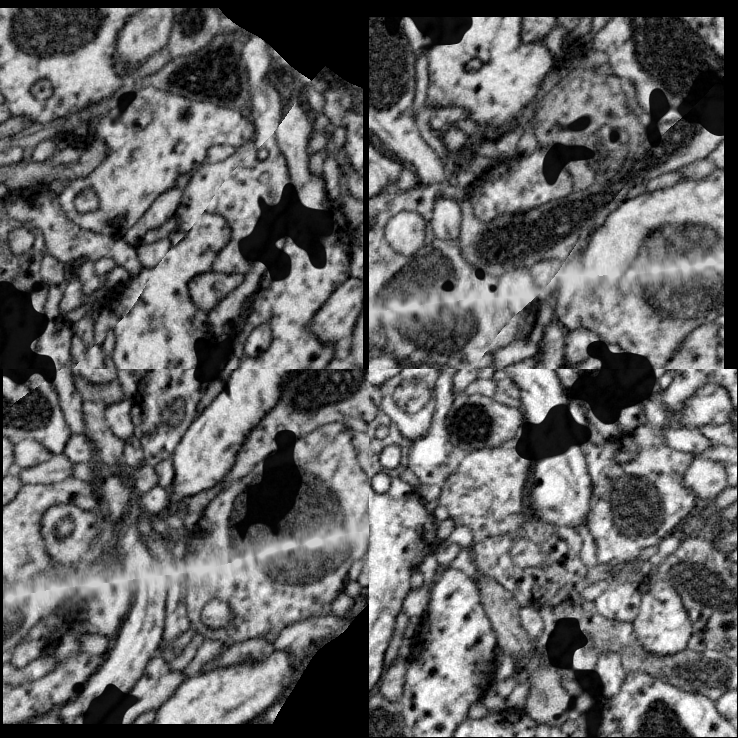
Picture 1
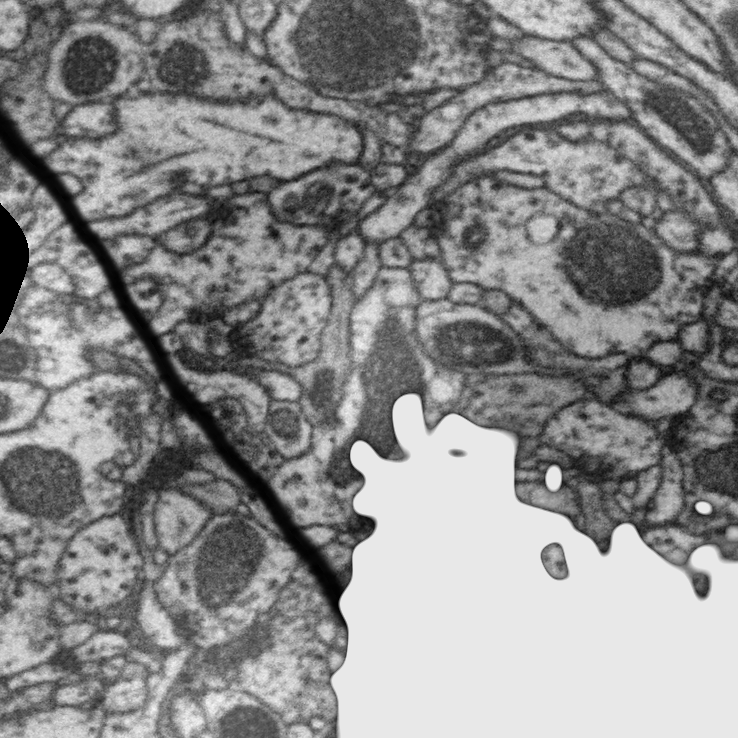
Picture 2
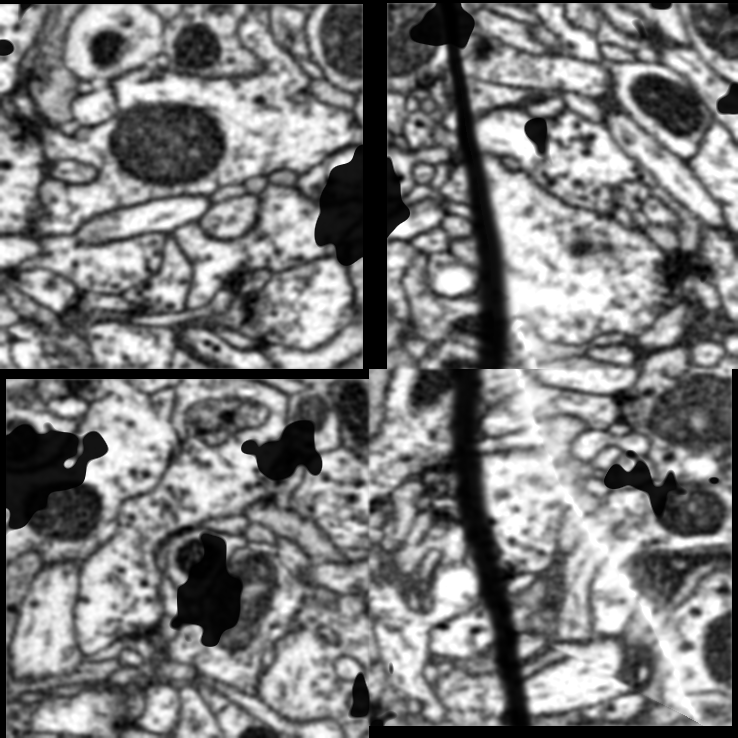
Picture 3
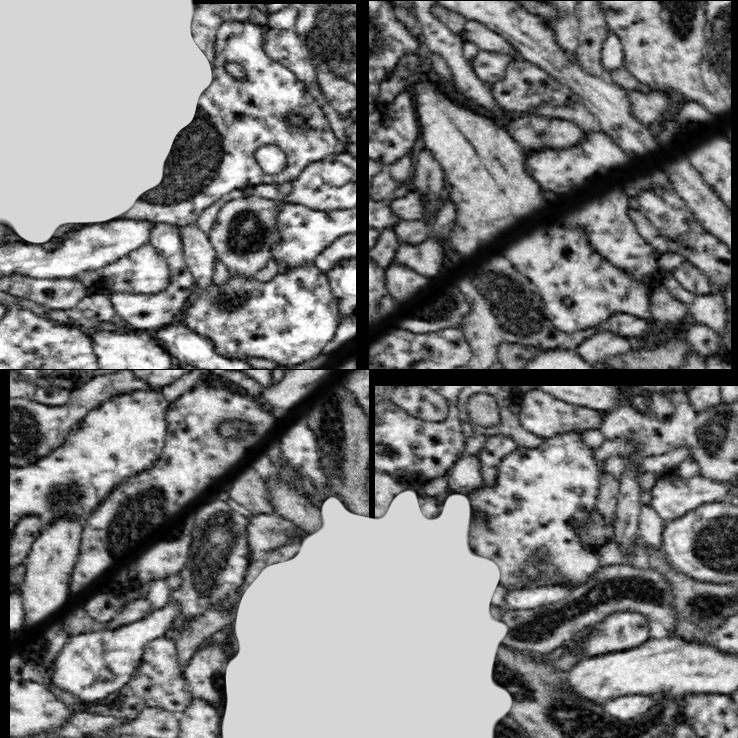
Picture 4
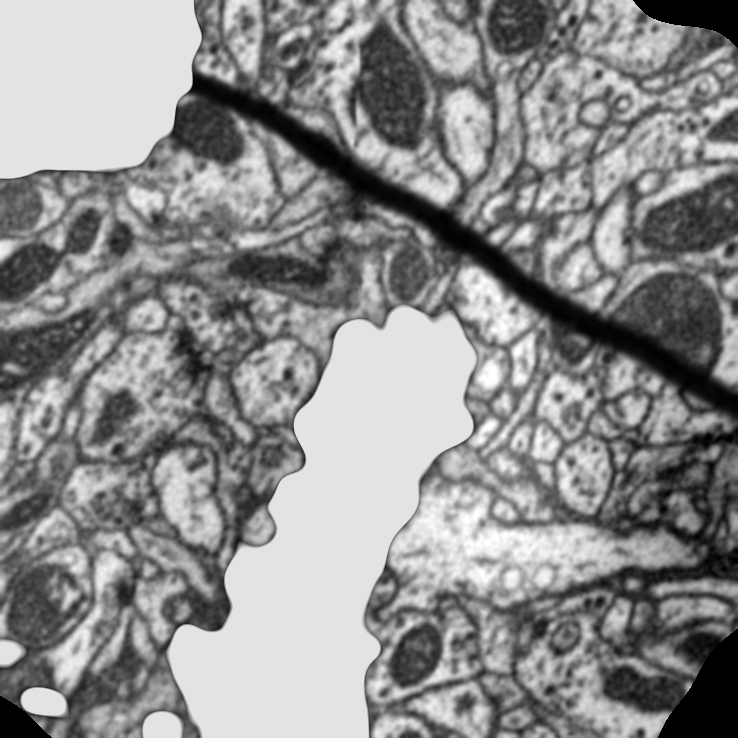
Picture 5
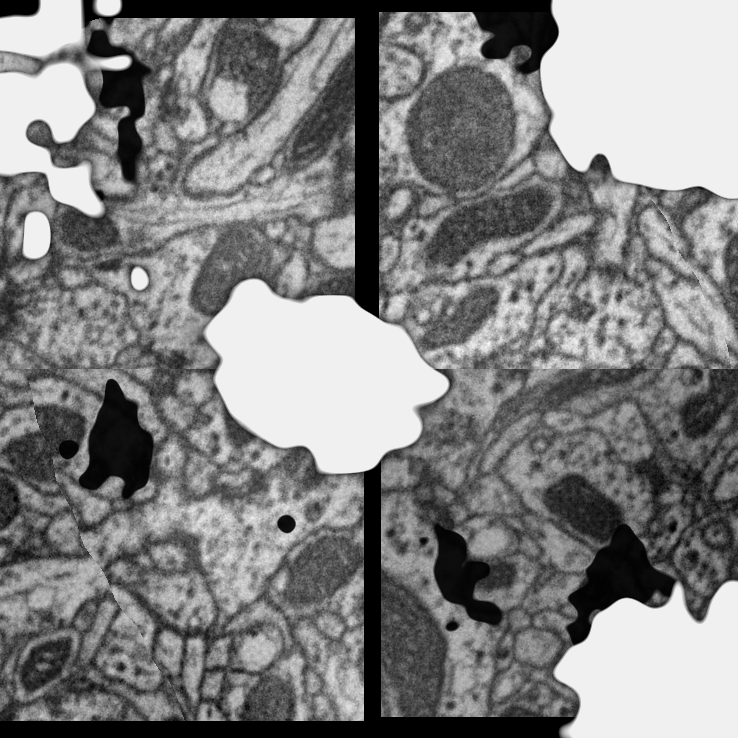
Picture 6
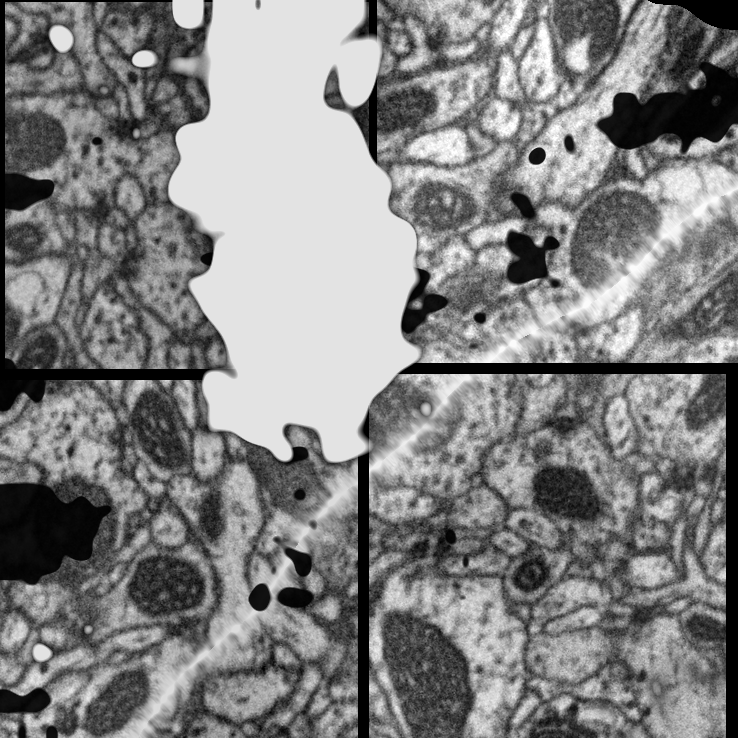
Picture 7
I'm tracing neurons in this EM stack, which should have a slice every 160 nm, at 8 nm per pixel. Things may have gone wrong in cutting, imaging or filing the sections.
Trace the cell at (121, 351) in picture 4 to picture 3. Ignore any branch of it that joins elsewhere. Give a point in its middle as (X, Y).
(139, 355)

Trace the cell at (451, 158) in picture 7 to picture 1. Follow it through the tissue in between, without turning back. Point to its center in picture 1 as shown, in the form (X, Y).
(487, 27)

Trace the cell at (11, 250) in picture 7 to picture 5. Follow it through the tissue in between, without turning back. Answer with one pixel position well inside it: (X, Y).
(615, 622)

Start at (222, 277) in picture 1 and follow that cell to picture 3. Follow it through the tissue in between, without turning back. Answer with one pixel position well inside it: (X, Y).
(231, 219)

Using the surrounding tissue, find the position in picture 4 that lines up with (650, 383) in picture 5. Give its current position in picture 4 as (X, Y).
(267, 125)

